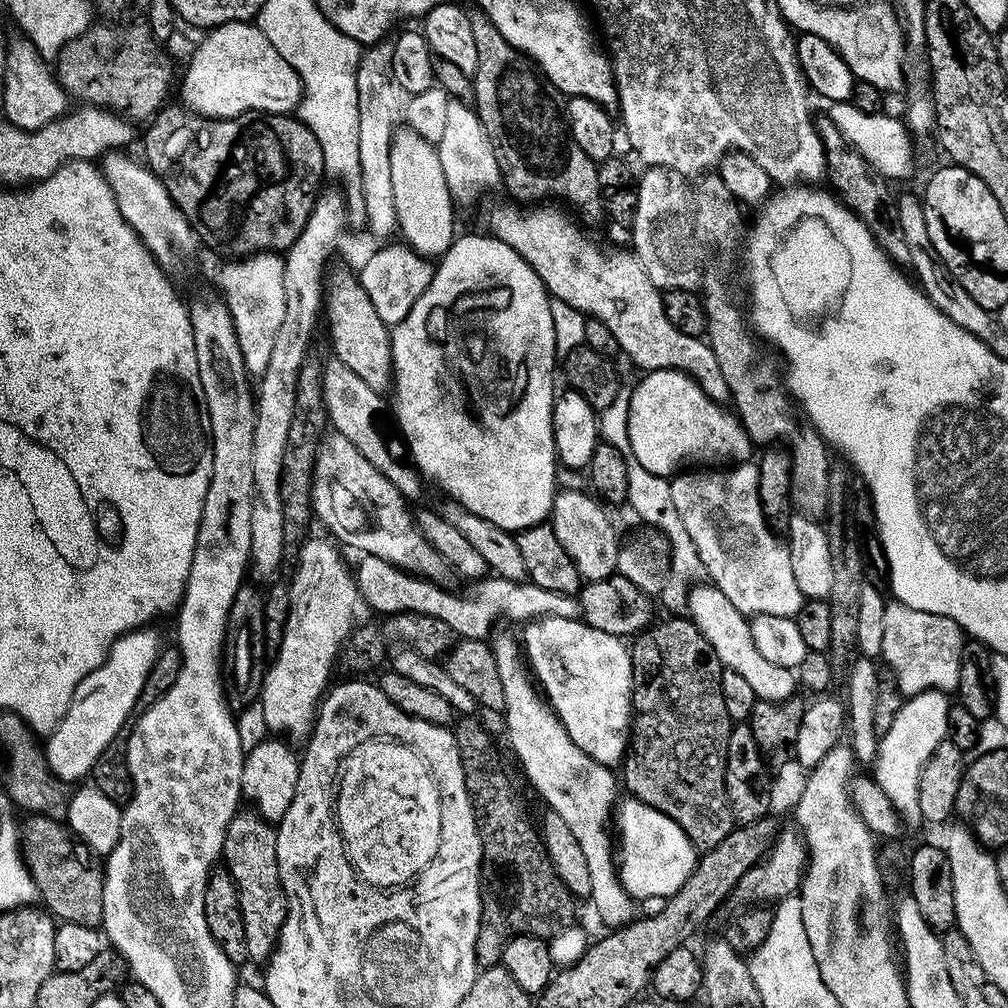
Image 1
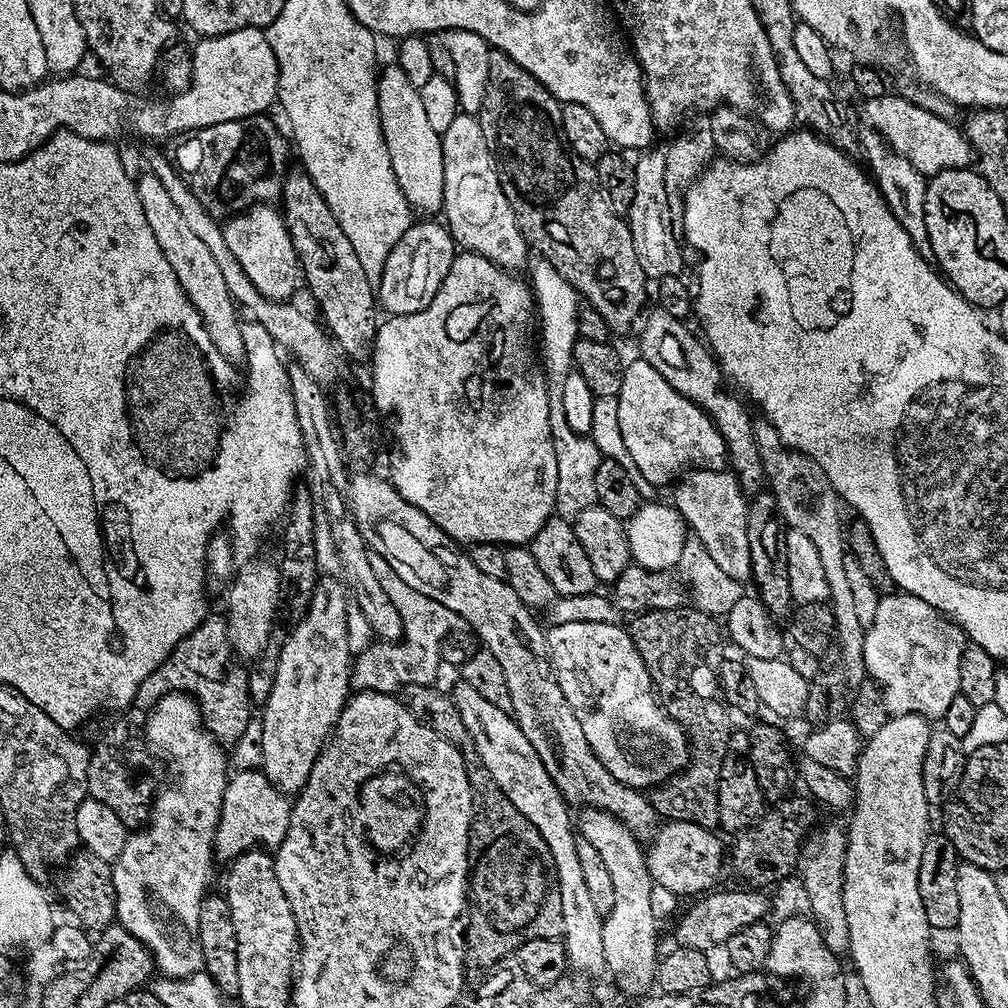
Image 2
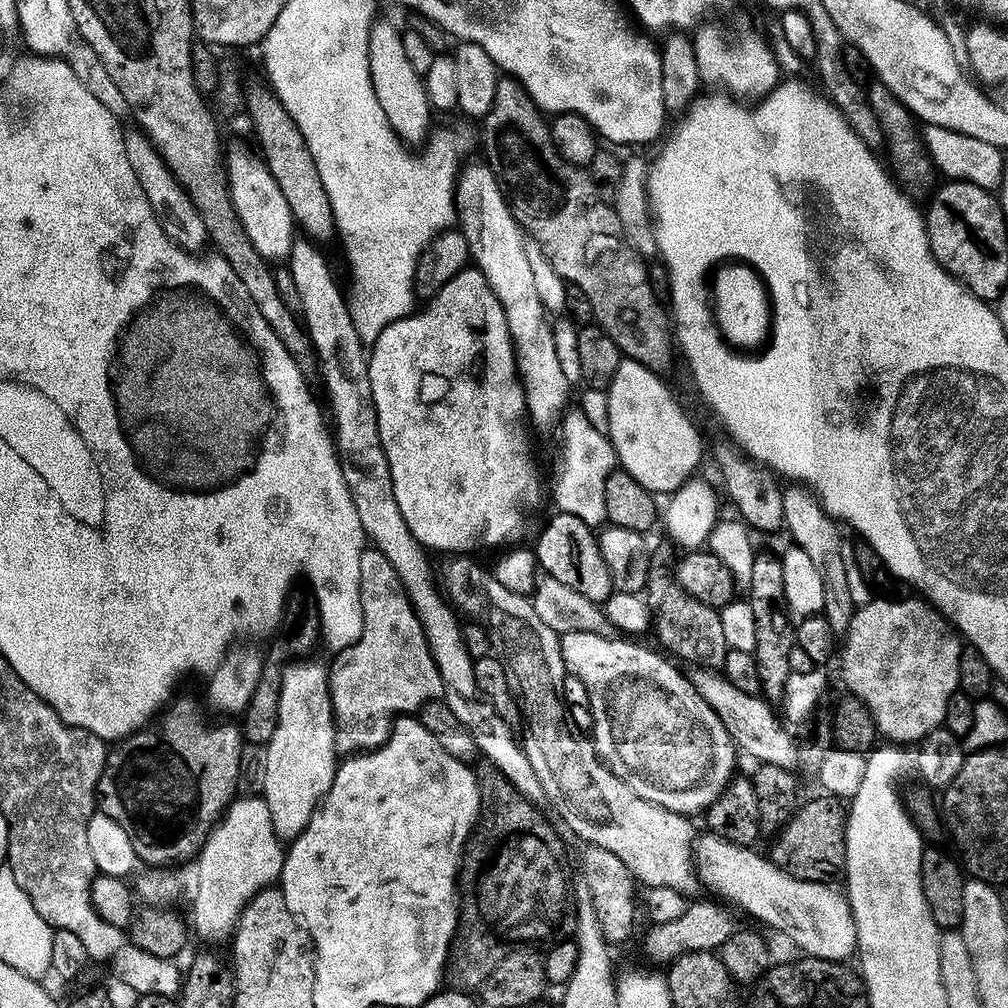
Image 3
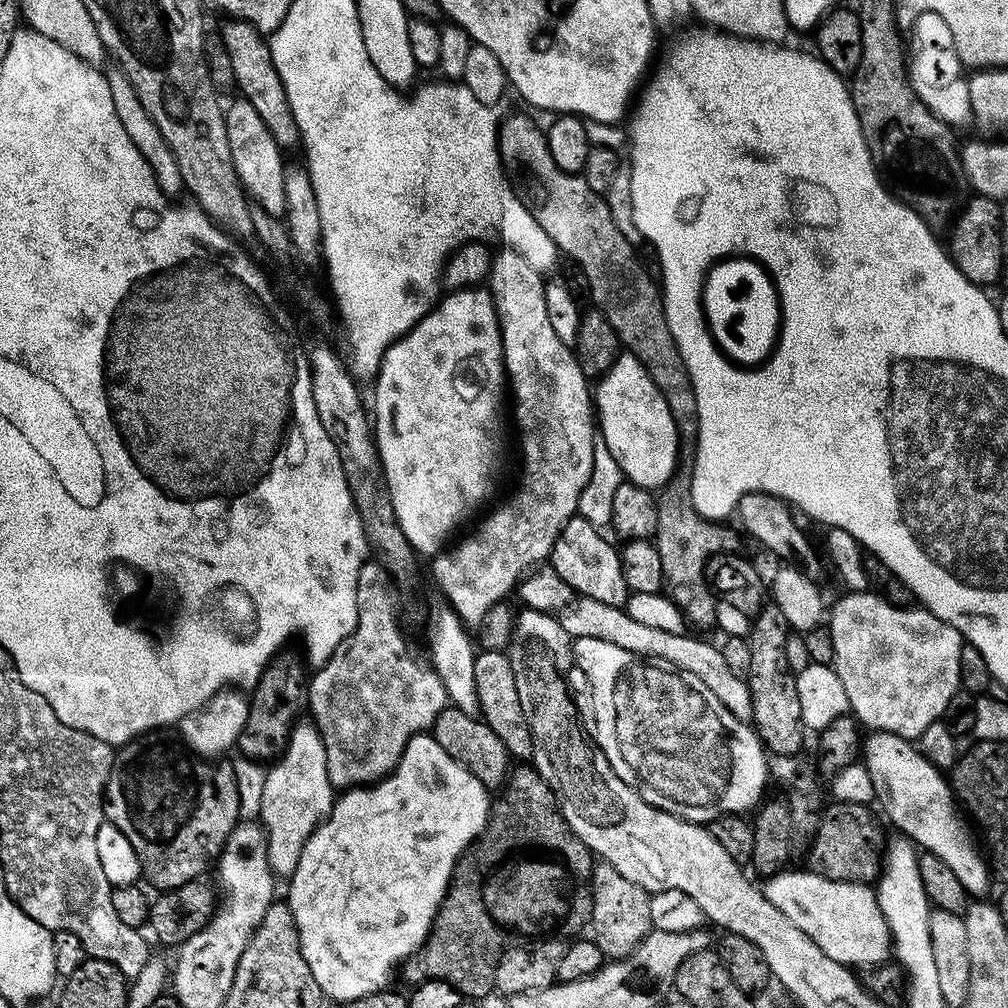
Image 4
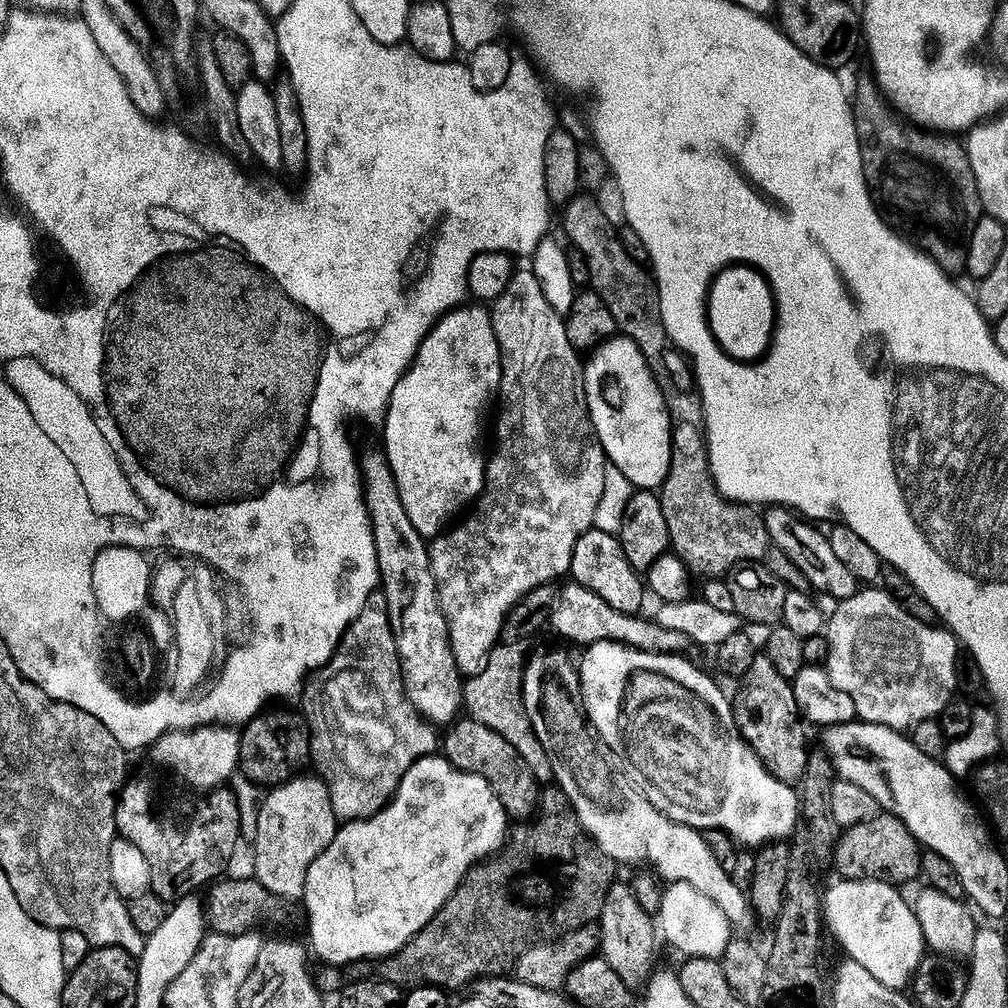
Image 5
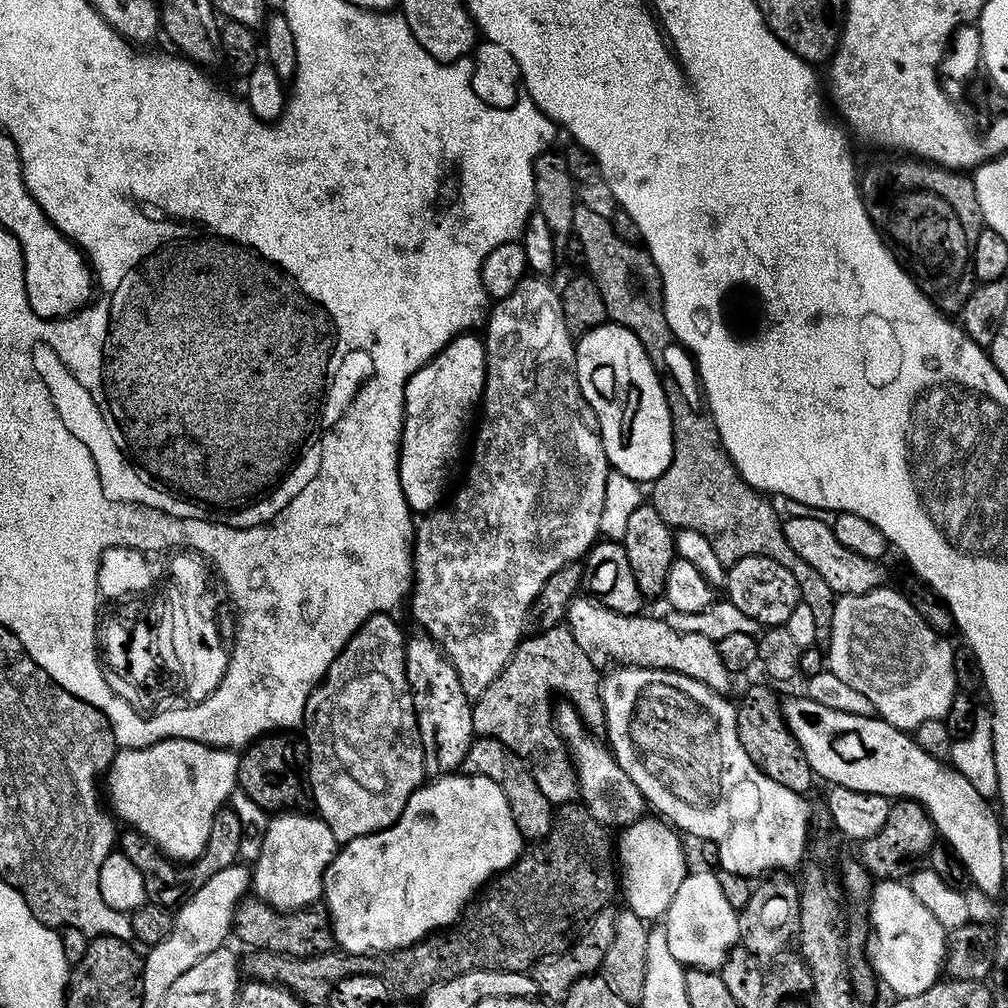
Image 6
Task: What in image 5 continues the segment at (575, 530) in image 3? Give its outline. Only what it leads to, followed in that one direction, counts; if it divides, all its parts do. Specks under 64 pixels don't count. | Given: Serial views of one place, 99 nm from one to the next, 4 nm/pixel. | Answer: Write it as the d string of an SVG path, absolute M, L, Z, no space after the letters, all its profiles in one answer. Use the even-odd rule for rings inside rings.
M595 526L588 529L574 542L574 554L572 555L572 567L570 576L577 584L581 584L586 590L598 594L602 602L614 606L614 610L636 614L641 611L646 597L646 584L641 573L626 562L626 554L622 554L622 546L619 539L613 533L603 532Z

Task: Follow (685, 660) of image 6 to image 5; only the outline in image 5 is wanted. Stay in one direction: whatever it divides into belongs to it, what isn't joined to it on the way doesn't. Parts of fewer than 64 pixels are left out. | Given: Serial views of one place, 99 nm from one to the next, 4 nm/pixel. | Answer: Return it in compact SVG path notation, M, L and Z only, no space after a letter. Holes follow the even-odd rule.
M575 582L567 583L562 586L559 585L556 600L552 603L550 628L551 631L556 631L558 635L565 636L568 640L573 640L574 643L580 644L579 646L587 646L599 640L616 640L619 644L626 644L629 648L638 648L641 652L671 652L673 654L680 654L685 651L684 647L689 647L689 639L681 631L668 630L666 627L656 623L655 619L652 618L643 620L643 615L640 614L629 614L614 610L614 606L602 602L602 598L598 598L598 594L586 590L581 584Z

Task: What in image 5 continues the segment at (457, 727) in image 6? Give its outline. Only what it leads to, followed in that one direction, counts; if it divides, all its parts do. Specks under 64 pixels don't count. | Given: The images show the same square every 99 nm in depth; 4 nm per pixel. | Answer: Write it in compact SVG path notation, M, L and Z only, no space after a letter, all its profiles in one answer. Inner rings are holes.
M383 451L361 455L358 467L380 571L378 588L386 598L384 608L390 618L400 668L404 671L404 689L412 705L429 724L451 725L462 712L464 680L448 640L446 618L440 609L434 574L430 570L428 544L425 537L414 530L410 518L406 518L394 474Z

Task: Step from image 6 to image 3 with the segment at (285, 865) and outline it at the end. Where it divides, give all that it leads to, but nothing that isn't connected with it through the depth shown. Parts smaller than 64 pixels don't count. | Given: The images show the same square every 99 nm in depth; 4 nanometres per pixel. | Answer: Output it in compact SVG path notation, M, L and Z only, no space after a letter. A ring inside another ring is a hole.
M297 658L282 674L278 726L266 745L267 767L262 795L270 806L276 835L291 842L310 822L316 807L334 782L338 767L336 719L332 713L332 695L328 689L327 663L313 658Z

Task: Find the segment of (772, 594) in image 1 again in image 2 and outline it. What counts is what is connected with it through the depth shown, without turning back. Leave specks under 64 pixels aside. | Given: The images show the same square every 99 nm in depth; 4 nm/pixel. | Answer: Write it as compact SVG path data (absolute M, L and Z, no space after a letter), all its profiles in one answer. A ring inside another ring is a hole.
M701 468L689 471L675 488L674 507L684 517L691 535L700 540L702 546L706 546L708 556L714 558L714 562L718 562L718 566L722 566L730 578L747 581L752 574L750 542L746 534L748 500L735 475L728 470Z

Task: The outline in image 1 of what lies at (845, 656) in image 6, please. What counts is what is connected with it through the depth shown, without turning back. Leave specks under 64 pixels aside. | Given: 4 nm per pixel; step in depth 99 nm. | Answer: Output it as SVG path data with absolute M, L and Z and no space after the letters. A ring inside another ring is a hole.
M899 602L886 603L886 618L882 622L883 663L896 676L896 684L905 697L923 692L955 693L958 686L958 666L962 666L962 650L966 633L950 618L914 610Z

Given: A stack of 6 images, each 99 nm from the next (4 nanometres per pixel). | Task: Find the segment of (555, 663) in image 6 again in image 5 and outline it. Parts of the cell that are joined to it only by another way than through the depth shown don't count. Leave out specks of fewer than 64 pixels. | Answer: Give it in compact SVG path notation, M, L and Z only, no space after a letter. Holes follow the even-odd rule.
M497 643L488 656L488 665L478 674L467 677L464 680L463 711L471 719L490 726L530 766L530 770L536 776L537 781L548 782L552 780L552 767L550 758L546 758L546 750L542 750L542 742L538 742L538 734L534 734L534 726L530 724L526 706L524 705L524 678L523 671L526 663L526 652L523 652L520 644Z

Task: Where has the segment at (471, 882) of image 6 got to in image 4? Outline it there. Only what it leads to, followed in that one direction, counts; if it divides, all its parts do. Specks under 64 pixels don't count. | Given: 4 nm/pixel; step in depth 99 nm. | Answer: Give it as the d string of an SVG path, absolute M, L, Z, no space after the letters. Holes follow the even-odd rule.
M430 734L412 736L408 739L408 745L404 747L402 758L396 763L391 773L382 780L376 781L371 786L357 786L341 791L335 797L332 805L332 813L327 820L316 827L316 831L310 834L306 846L302 846L302 858L298 858L298 866L294 874L287 881L288 897L286 903L294 914L294 922L298 930L298 938L302 946L302 958L306 958L306 966L310 966L310 974L314 974L314 982L318 982L321 993L332 1000L347 1002L366 998L366 994L385 991L389 987L388 971L396 963L407 961L409 956L415 956L416 951L424 944L424 939L432 931L432 923L436 919L436 912L448 890L452 877L453 866L460 856L468 849L468 845L484 831L488 824L490 811L490 792L484 787L484 783L470 770L466 770Z

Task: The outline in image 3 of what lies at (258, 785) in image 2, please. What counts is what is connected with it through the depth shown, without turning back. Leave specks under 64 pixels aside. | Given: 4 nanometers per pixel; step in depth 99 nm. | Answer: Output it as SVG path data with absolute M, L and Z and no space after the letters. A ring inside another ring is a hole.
M240 794L236 799L224 809L223 816L220 817L219 824L212 829L208 840L204 843L203 848L198 853L198 861L200 860L200 869L196 872L196 897L192 900L192 924L190 920L190 928L196 932L200 932L200 936L204 940L224 940L227 941L232 933L236 930L236 922L240 919L242 910L248 904L248 901L260 891L261 888L266 888L275 885L280 879L280 871L284 868L284 857L286 855L285 845L282 843L279 836L276 835L274 828L274 818L270 818L270 806L266 806L263 795L260 794Z

